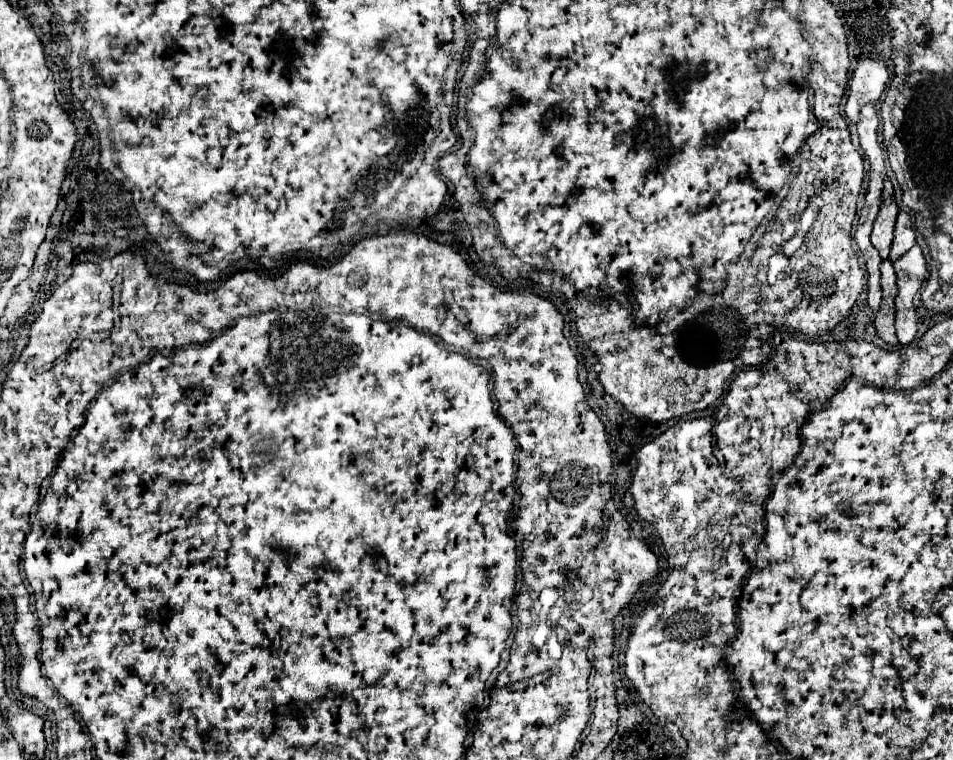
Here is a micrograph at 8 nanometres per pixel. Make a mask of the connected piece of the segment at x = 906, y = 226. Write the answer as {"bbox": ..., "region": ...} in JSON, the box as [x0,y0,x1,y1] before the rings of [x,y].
{"bbox":[890,212,916,260],"region":[[[900,212],[896,226],[894,226],[894,240],[892,240],[892,252],[890,252],[890,260],[900,258],[902,254],[906,254],[912,246],[916,244],[916,236],[912,230],[912,220],[908,212]]]}

